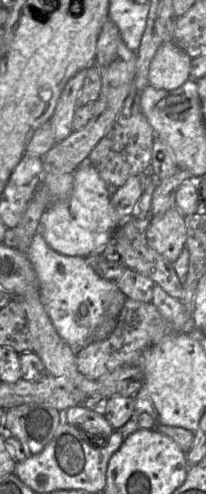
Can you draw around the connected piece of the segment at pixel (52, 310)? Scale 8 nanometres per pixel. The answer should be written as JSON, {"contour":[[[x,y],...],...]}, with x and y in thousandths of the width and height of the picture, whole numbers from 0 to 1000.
{"contour":[[[184,470],[131,518],[189,571],[194,607],[296,684],[359,709],[515,686],[553,668],[617,599],[563,571],[485,561],[403,520],[262,508]]]}

